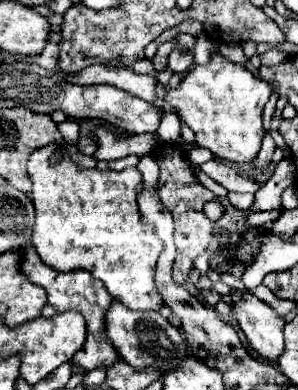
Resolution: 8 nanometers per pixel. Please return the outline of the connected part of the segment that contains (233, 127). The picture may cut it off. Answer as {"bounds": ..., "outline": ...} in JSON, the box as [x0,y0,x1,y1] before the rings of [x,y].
{"bounds":[166,53,270,163],"outline":[[[214,53],[208,65],[196,65],[192,73],[182,79],[178,89],[168,91],[166,103],[176,107],[182,121],[194,131],[198,147],[210,149],[216,159],[246,163],[256,159],[266,135],[262,111],[270,93],[270,83],[258,81],[246,67]]]}

